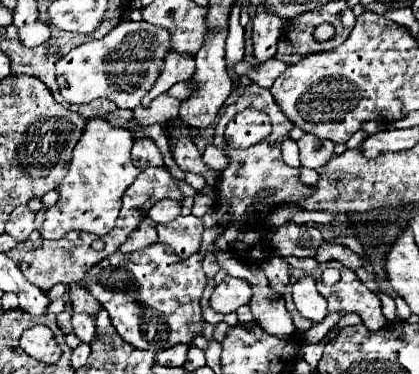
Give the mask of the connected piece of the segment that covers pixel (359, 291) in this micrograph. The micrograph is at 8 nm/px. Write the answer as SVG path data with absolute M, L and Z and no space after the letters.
M334 264L334 268L340 270L340 282L334 288L326 288L320 280L322 268L314 270L314 278L318 284L318 292L326 296L328 300L328 312L356 312L362 314L366 328L370 330L380 330L386 324L386 318L380 310L380 300L374 292L366 288L366 284L350 270L344 268L342 264Z

